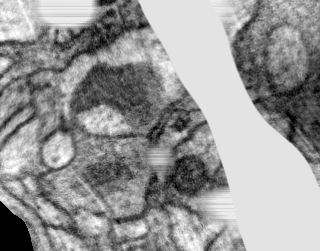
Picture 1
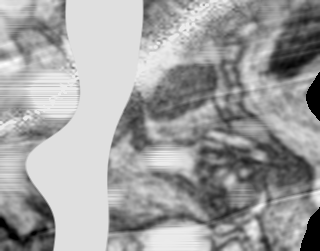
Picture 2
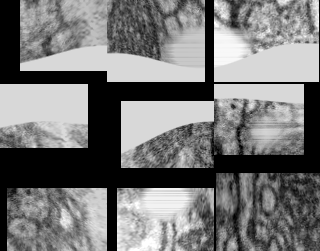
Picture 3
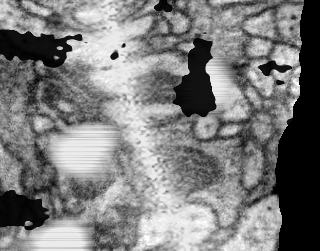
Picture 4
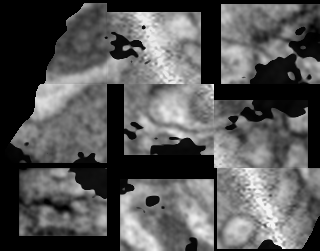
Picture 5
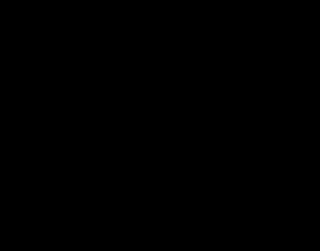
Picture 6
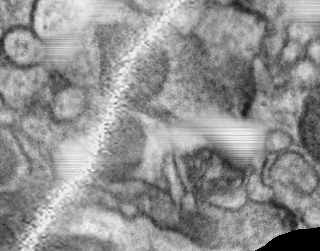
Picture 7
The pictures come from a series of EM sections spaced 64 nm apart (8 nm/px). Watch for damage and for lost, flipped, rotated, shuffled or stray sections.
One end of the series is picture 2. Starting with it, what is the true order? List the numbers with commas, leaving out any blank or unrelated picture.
2, 7, 3, 4, 5, 1

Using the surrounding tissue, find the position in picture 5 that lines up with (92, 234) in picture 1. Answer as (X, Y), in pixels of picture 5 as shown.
(272, 156)

